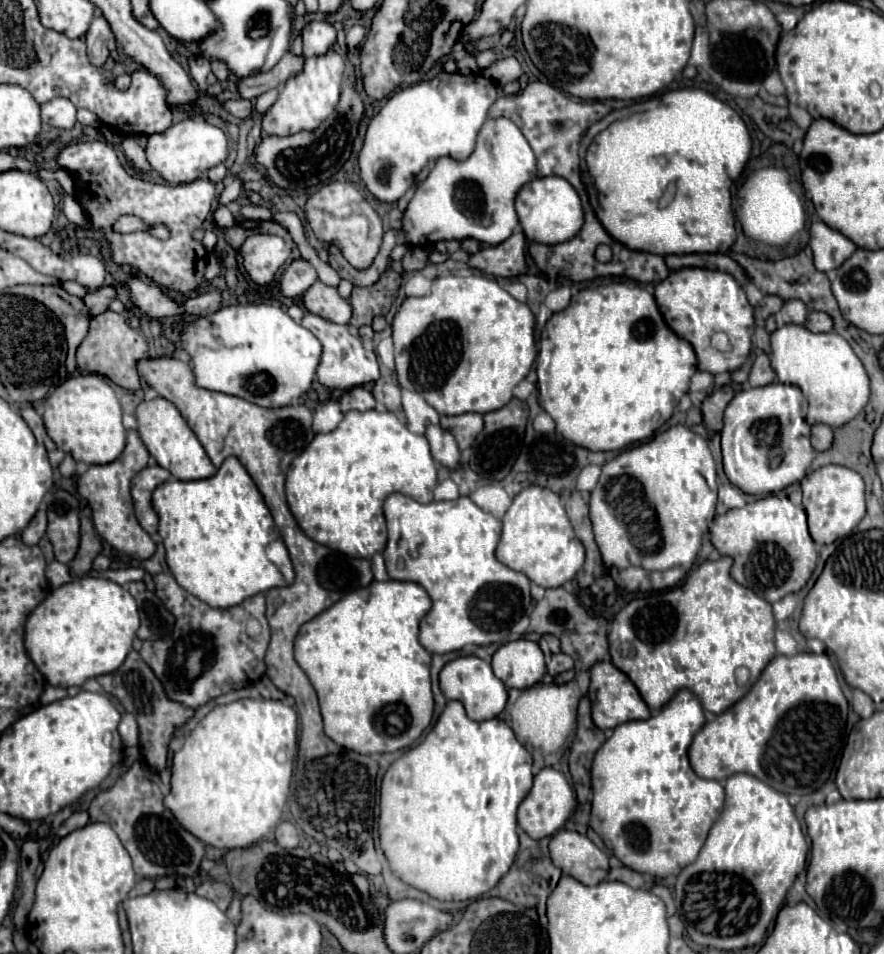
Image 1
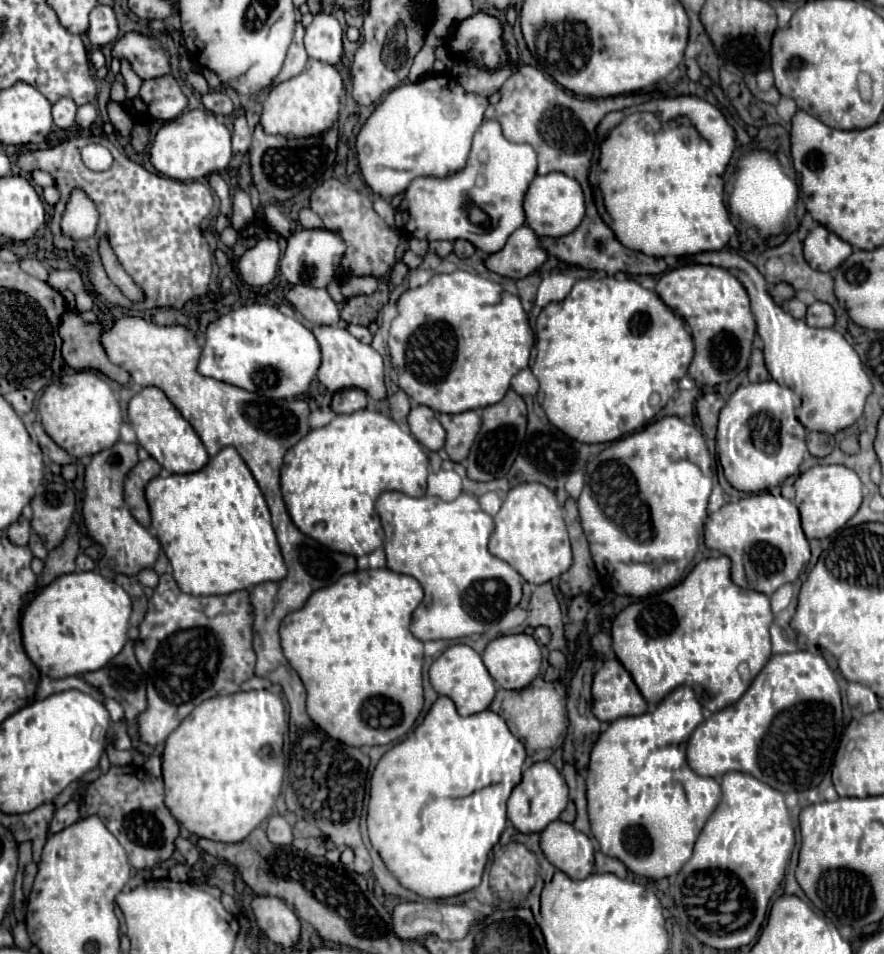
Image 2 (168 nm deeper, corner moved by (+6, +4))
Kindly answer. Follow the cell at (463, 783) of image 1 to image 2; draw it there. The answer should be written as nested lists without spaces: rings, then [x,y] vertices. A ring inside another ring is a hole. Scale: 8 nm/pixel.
[[[438,697],[434,701],[434,705],[430,707],[430,711],[426,713],[424,721],[400,743],[396,743],[392,749],[388,749],[382,759],[378,761],[372,779],[370,779],[370,803],[368,803],[368,835],[372,841],[372,847],[378,851],[378,855],[382,857],[382,861],[386,863],[388,871],[398,879],[398,883],[414,893],[418,893],[420,897],[426,899],[446,899],[452,895],[460,895],[464,891],[470,891],[474,887],[480,885],[484,867],[488,863],[488,853],[492,851],[492,847],[498,843],[504,827],[506,827],[506,799],[510,795],[510,791],[520,783],[522,777],[522,763],[524,763],[526,751],[524,745],[510,733],[508,725],[504,723],[504,719],[486,709],[482,713],[474,713],[470,717],[462,717],[458,715],[452,699],[448,697]]]

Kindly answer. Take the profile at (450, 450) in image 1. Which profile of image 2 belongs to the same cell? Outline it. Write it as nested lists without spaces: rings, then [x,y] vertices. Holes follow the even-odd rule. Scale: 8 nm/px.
[[[416,405],[410,409],[408,425],[412,435],[428,449],[428,451],[440,451],[446,441],[446,431],[442,429],[436,413],[430,407]]]

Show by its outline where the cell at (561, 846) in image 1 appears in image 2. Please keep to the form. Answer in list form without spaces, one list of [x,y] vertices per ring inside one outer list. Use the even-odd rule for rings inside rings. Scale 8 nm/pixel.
[[[552,821],[540,833],[540,849],[570,879],[586,879],[594,871],[594,847],[590,839],[570,823]]]

